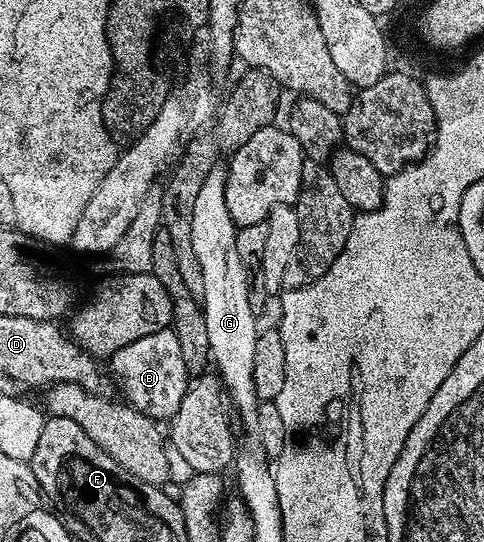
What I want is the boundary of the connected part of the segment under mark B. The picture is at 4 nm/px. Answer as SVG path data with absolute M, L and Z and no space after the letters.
M160 329L142 335L137 341L122 347L113 357L115 375L127 394L126 402L142 415L150 415L156 421L173 420L189 390L187 359L183 356L184 340L179 340L174 333L171 329Z

